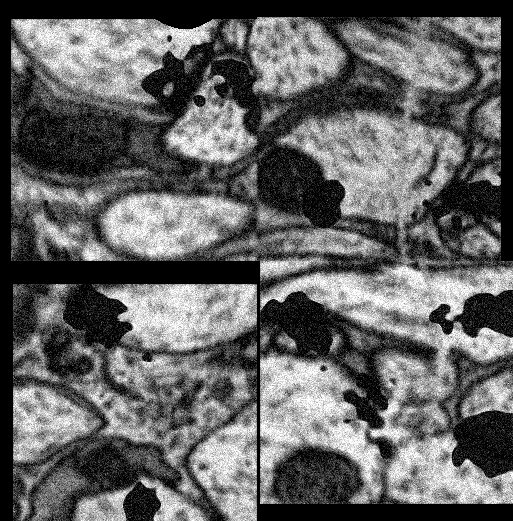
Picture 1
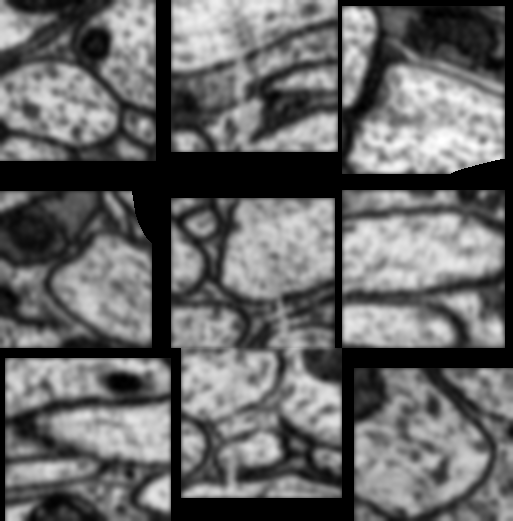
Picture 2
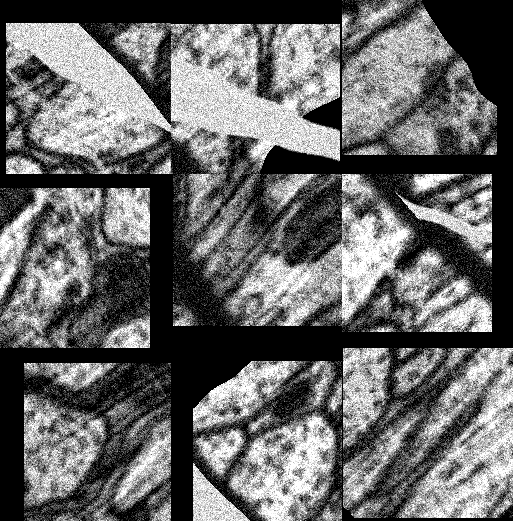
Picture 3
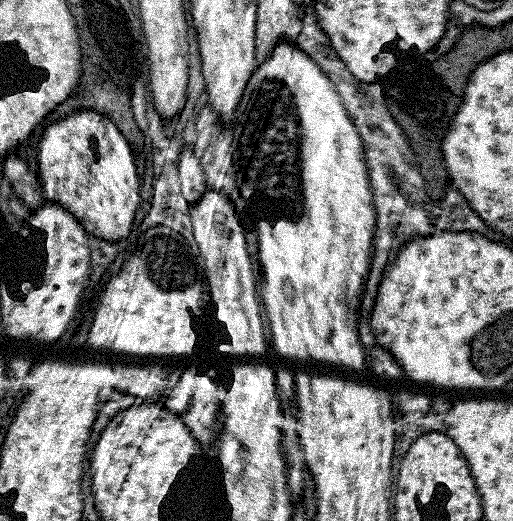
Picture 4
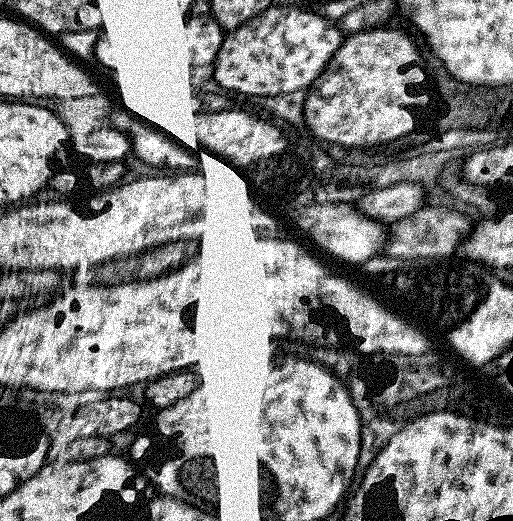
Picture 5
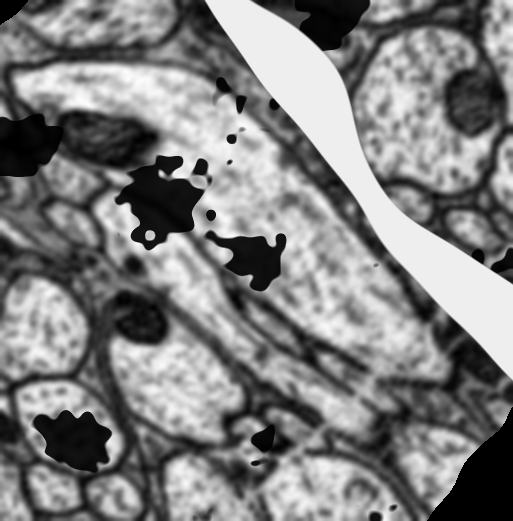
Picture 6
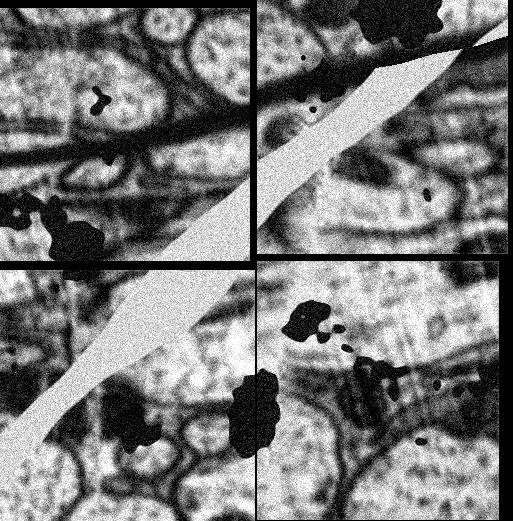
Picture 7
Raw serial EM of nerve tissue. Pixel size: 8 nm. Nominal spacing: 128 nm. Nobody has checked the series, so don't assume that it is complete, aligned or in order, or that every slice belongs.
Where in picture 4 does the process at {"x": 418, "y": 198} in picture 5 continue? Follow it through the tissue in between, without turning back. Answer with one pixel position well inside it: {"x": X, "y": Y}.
{"x": 194, "y": 184}

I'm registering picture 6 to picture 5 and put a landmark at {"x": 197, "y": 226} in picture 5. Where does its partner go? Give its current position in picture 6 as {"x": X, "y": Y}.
{"x": 251, "y": 326}

